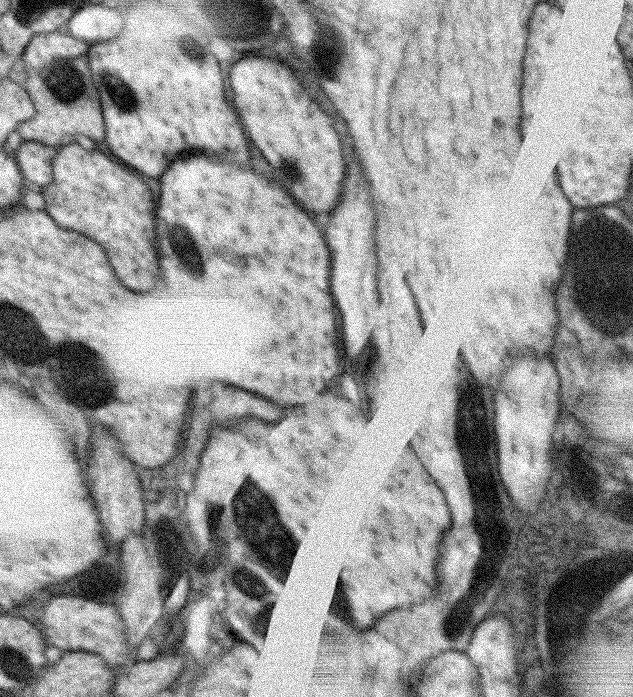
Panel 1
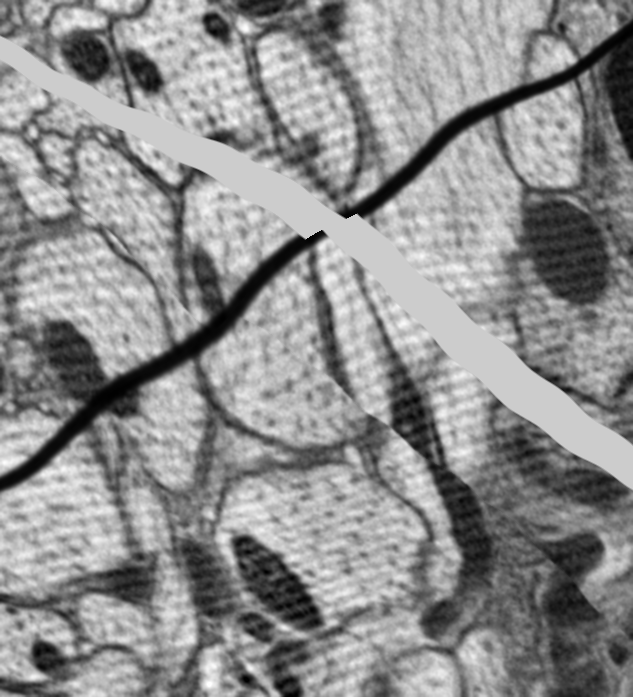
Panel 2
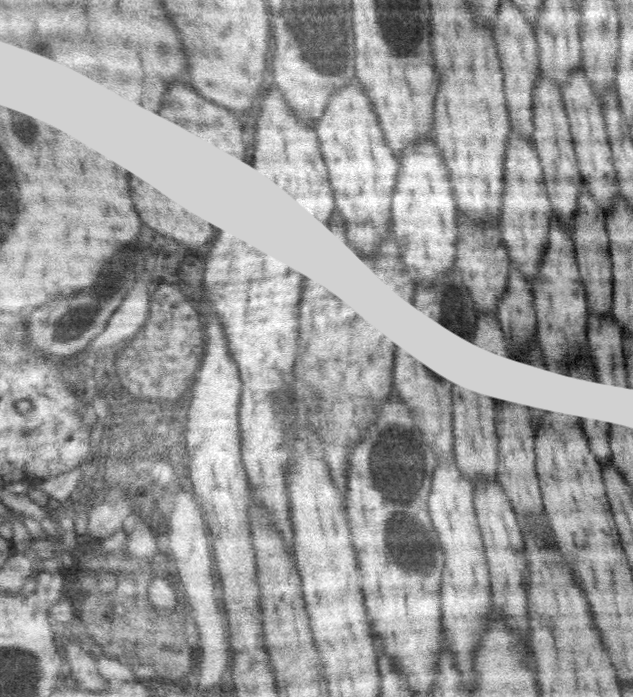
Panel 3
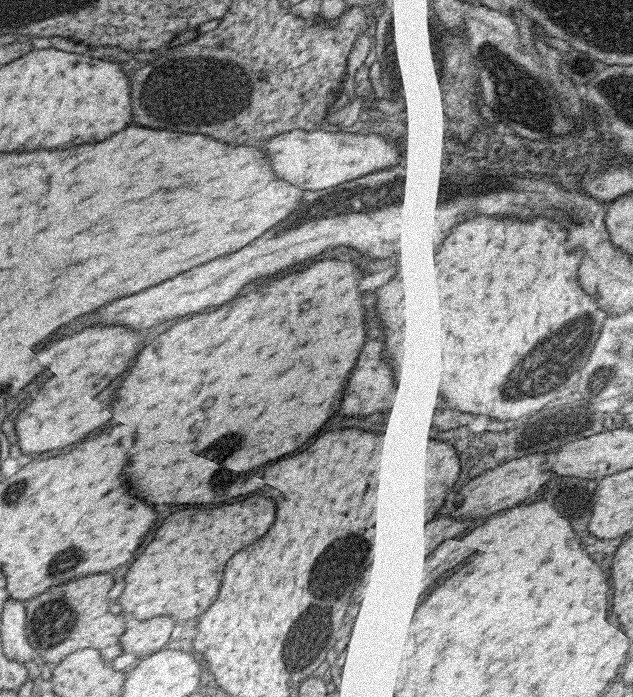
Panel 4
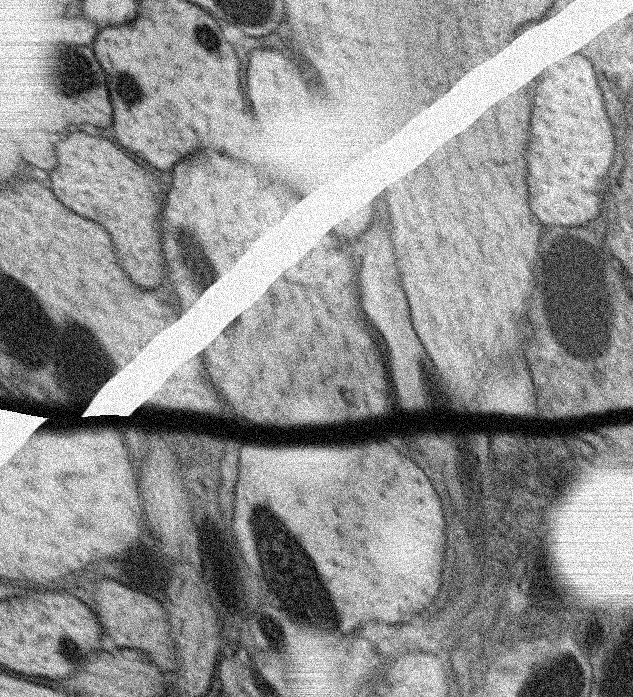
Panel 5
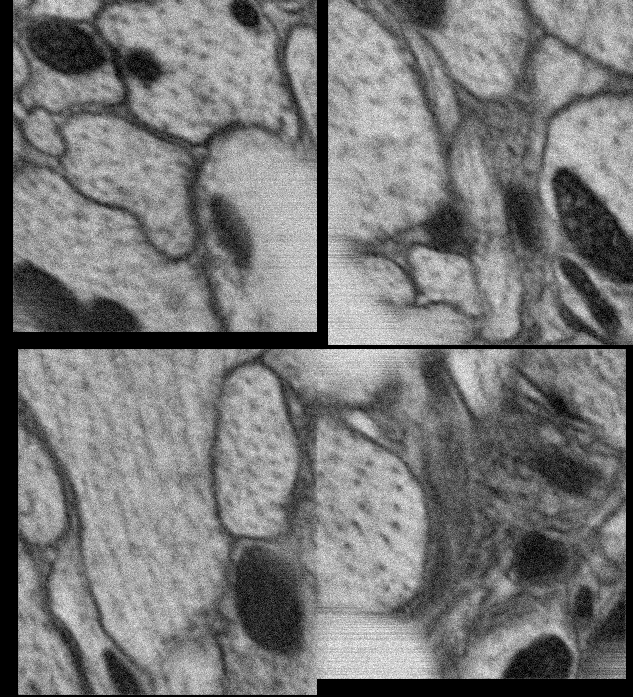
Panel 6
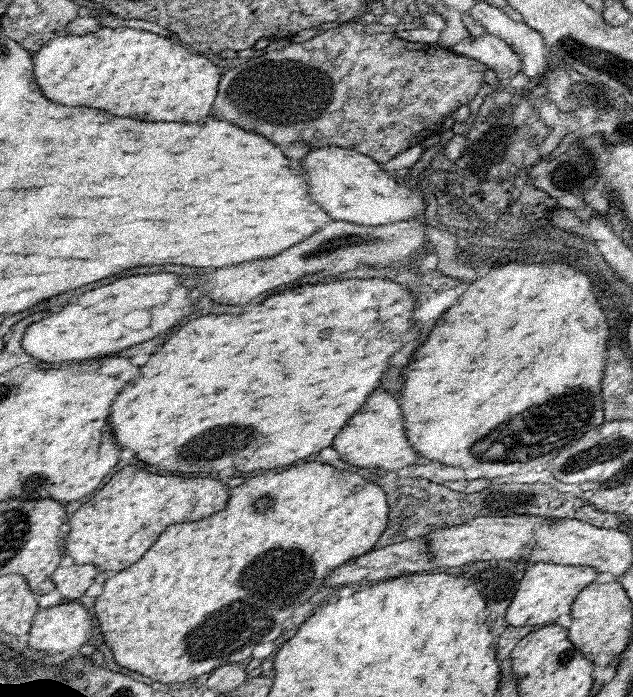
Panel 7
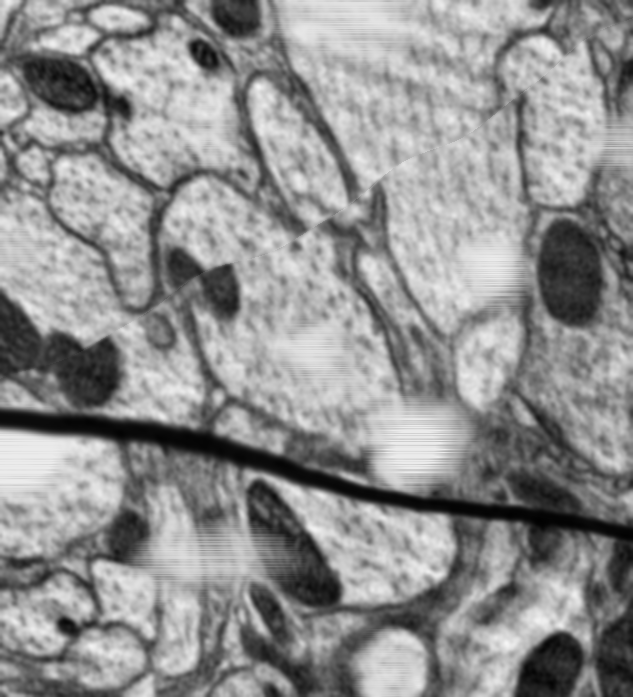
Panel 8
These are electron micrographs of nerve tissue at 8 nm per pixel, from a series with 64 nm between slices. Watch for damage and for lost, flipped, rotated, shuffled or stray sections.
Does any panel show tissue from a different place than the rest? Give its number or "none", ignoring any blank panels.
3

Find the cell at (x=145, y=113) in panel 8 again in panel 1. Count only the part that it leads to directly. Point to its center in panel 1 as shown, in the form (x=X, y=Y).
(x=160, y=88)

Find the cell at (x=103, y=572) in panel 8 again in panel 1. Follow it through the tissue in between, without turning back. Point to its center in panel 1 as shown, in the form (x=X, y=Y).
(x=78, y=626)

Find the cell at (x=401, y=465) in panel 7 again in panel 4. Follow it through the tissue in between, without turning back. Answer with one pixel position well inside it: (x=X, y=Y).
(x=372, y=390)

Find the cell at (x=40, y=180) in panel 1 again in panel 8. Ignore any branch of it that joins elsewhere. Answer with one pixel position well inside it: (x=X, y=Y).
(x=30, y=163)

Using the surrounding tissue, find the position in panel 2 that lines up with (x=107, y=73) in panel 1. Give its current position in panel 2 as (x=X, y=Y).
(x=130, y=49)

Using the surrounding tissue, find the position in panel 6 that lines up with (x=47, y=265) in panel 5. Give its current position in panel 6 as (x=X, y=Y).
(x=76, y=259)

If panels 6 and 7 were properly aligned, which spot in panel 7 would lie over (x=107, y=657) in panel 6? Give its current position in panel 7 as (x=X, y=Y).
(x=307, y=256)

